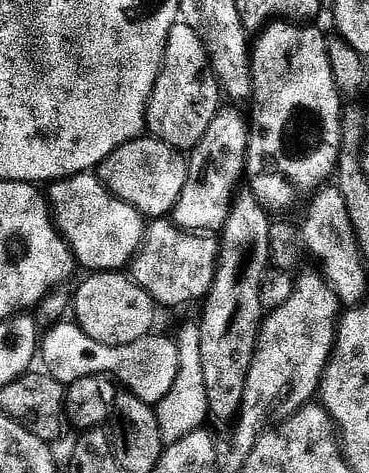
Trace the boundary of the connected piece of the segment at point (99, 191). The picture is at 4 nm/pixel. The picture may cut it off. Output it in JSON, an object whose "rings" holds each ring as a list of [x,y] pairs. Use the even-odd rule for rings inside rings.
{"rings":[[[97,174],[75,175],[73,179],[49,184],[48,206],[77,266],[87,267],[87,272],[121,272],[129,268],[134,256],[143,250],[142,234],[147,226],[144,216],[132,205],[117,199]]]}

